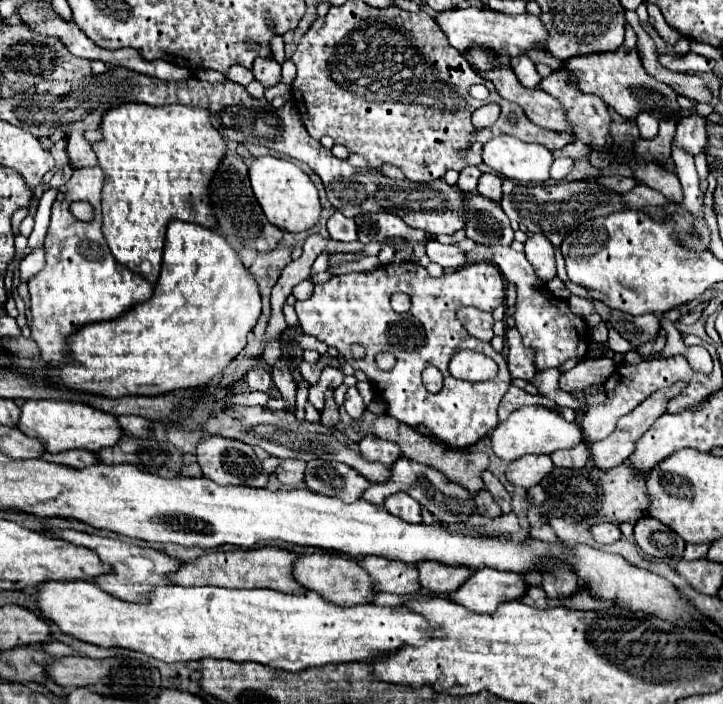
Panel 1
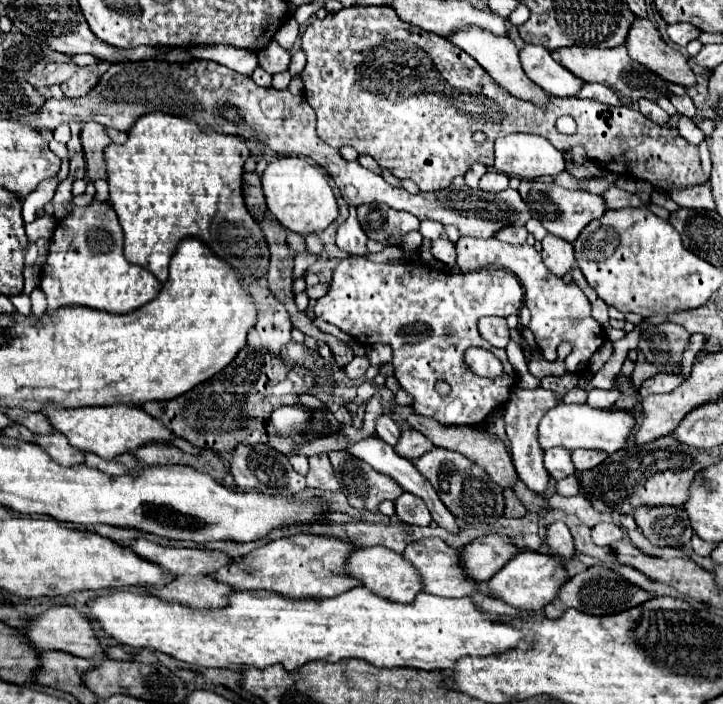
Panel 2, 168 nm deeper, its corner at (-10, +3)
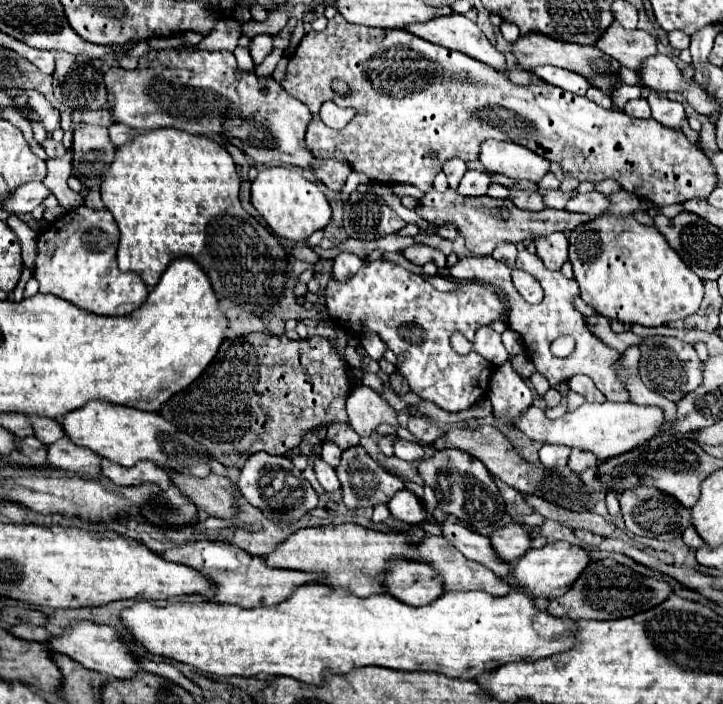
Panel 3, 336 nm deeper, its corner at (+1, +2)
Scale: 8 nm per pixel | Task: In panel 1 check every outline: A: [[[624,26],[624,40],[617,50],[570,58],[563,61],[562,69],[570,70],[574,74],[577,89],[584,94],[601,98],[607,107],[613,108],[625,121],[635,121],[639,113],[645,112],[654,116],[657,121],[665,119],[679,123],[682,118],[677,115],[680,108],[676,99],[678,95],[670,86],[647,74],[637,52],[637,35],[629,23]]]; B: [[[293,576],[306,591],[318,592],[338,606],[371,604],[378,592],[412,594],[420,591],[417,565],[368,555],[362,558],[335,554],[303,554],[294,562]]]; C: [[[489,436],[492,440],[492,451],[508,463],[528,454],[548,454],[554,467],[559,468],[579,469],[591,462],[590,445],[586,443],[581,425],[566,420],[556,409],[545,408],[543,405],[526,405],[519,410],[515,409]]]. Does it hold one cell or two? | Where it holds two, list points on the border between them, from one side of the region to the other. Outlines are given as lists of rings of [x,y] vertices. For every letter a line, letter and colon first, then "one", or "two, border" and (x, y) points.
A: one
B: two, border (359, 558), (359, 565), (372, 578), (373, 588), (377, 592)
C: two, border (585, 443), (579, 443), (566, 449), (557, 449), (550, 455)

